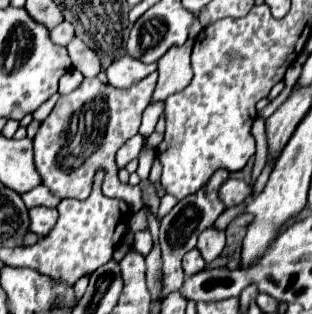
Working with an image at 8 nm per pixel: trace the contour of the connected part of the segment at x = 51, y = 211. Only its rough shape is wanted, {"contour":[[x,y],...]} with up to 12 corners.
{"contour":[[29,208],[29,232],[45,236],[57,222],[55,208]]}

